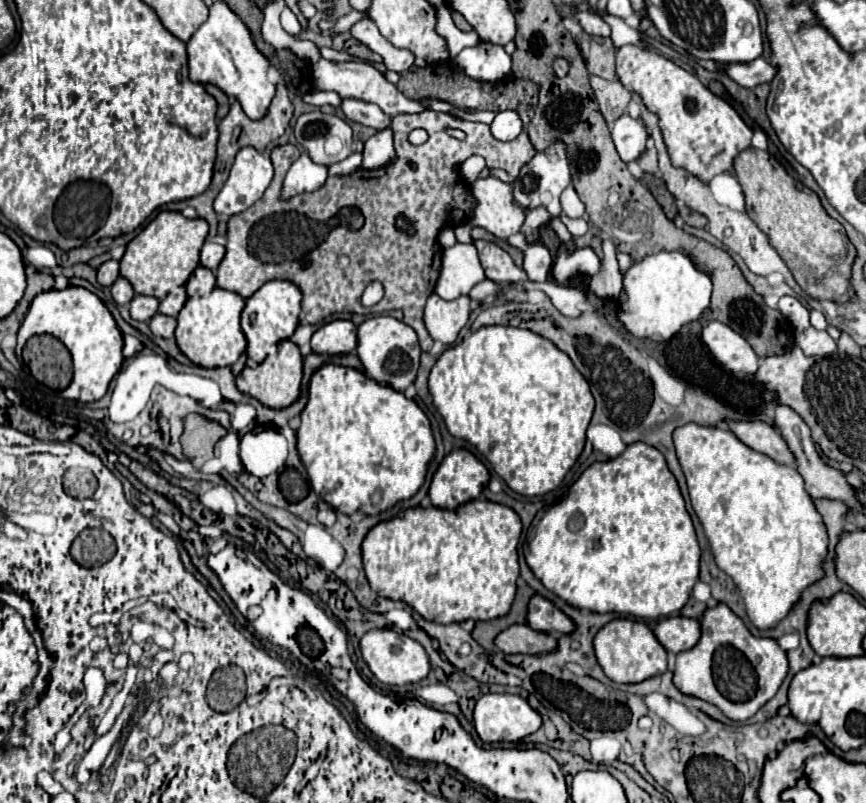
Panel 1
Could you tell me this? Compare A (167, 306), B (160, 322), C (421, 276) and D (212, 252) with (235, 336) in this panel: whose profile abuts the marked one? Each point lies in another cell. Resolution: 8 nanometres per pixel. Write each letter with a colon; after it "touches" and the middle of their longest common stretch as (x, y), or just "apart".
A: touches (181, 306)
B: touches (175, 326)
C: touches (232, 291)
D: apart

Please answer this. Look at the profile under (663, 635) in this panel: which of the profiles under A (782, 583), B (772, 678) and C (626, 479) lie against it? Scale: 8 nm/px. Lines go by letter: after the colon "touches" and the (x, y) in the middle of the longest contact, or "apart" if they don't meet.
A: apart
B: touches (695, 644)
C: touches (668, 615)

